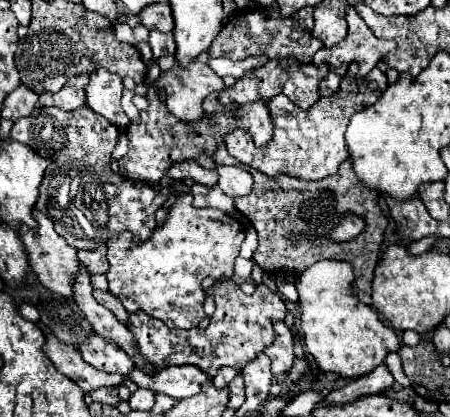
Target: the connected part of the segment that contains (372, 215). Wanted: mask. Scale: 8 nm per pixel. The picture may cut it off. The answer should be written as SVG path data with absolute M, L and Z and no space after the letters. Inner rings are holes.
M225 142L219 144L215 152L217 162L239 164L253 174L253 192L249 196L235 198L235 208L253 224L259 236L259 246L253 252L253 260L267 272L283 272L301 274L307 266L315 264L321 258L339 258L353 264L355 270L355 290L361 302L371 304L371 282L373 270L379 260L379 250L383 244L383 232L387 228L387 218L379 208L379 192L367 188L353 172L353 162L345 160L339 166L335 176L323 178L319 182L307 182L301 178L293 178L287 174L279 174L277 178L267 178L267 174L237 162L225 148ZM343 212L353 212L365 218L367 228L363 234L353 238L351 242L335 244L327 238L327 232L339 222Z

